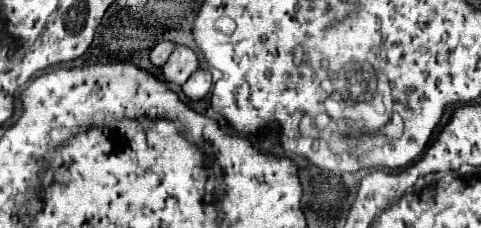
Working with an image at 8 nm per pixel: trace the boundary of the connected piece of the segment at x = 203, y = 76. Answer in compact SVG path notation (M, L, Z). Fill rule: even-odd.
M198 67L198 69L188 77L188 81L182 85L186 97L192 99L192 101L204 99L206 93L210 91L210 87L212 87L210 71L208 71L208 69L200 69L200 67Z

